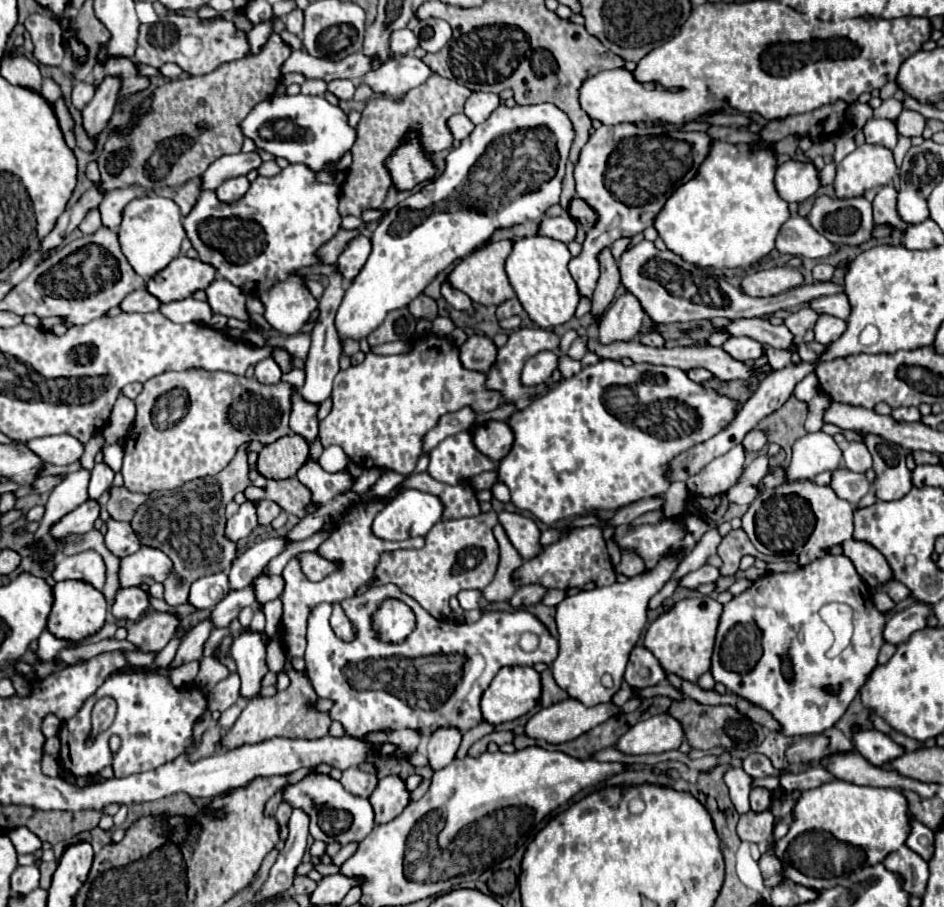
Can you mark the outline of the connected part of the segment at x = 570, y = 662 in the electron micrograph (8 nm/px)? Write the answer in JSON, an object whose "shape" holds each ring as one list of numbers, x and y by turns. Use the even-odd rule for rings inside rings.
{"shape":[[685,515,683,517,685,537,679,539,667,555,663,555,653,569,631,577,627,581,617,581,609,587,595,587,591,591,579,591,575,595,565,597,559,603,559,613,555,607,555,623,559,631,559,655,551,663,553,677,561,689,569,693,569,697,579,699,585,705,597,705,611,701,611,697,619,691,625,675,625,665,629,661,629,653,635,647,641,631,647,623,647,605,649,599,661,591,661,587,675,573,685,555,697,545,697,541,709,531,715,529,715,521,707,515],[609,673,613,677,613,687,607,689,601,683,601,677]]}

